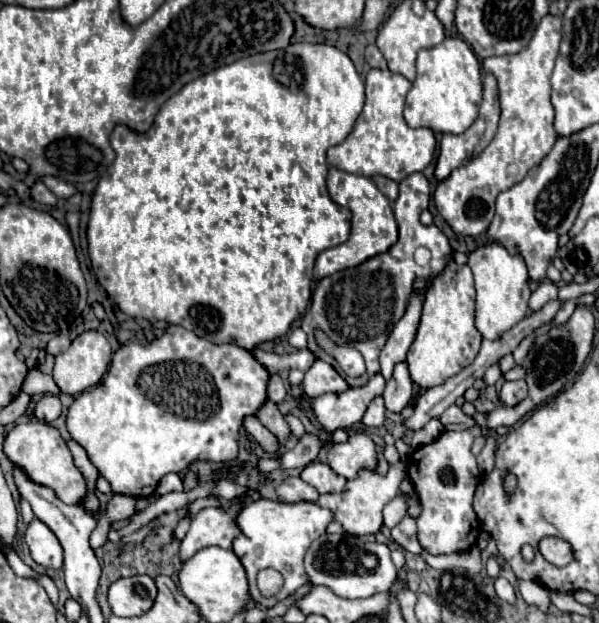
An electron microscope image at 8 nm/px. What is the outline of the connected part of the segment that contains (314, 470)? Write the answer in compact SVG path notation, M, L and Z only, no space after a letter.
M311 462L301 470L301 480L317 488L319 494L327 492L341 492L345 486L345 478L339 478L327 464L323 462Z

